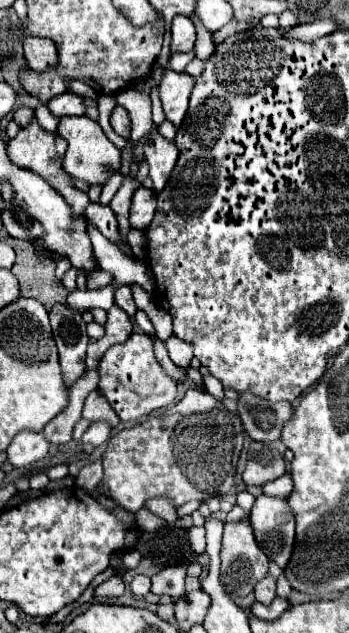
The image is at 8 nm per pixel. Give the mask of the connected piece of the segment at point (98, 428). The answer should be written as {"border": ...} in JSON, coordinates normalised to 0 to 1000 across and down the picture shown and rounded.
{"border":[[[269,667],[269,670],[258,670],[258,676],[241,682],[235,698],[241,698],[241,701],[264,701],[264,705],[287,705],[287,701],[298,701],[298,698],[315,692],[315,682],[321,682],[321,676],[315,676],[304,667]]]}

